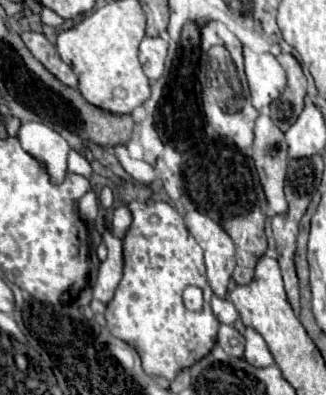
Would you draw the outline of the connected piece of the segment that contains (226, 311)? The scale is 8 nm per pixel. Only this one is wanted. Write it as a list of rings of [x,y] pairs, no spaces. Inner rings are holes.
[[[212,296],[212,312],[222,324],[234,324],[238,318],[238,310],[234,308],[234,304],[228,298]]]

